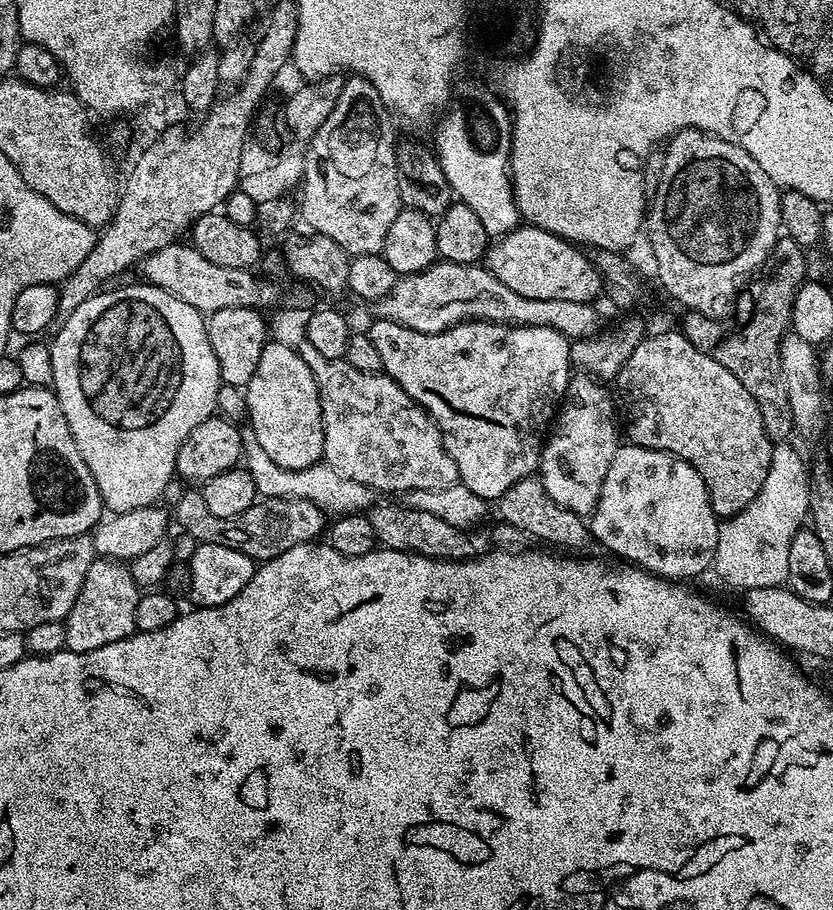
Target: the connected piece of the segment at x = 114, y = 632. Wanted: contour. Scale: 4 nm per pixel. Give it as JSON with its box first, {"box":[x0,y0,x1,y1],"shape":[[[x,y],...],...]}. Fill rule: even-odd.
{"box":[63,558,141,652],"shape":[[[98,558],[86,570],[86,580],[70,614],[63,620],[65,628],[64,648],[69,652],[89,652],[98,650],[110,642],[118,642],[136,631],[134,609],[138,607],[141,589],[137,587],[127,563],[119,560]]]}

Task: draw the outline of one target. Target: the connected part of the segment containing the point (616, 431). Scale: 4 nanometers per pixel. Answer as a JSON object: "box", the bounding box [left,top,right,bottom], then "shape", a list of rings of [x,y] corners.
{"box":[538,374,622,518],"shape":[[[589,374],[573,375],[568,381],[567,393],[554,417],[554,423],[547,433],[544,447],[540,449],[540,466],[538,475],[546,486],[546,494],[562,506],[588,518],[596,510],[596,503],[602,490],[602,482],[606,482],[606,470],[610,470],[610,462],[614,458],[616,449],[622,440],[622,432],[618,427],[618,408],[608,397],[603,383],[595,376]]]}

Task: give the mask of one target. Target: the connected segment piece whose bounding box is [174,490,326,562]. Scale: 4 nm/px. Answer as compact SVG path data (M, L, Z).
M186 490L182 494L182 502L178 502L174 506L174 520L181 524L186 531L192 532L193 541L202 544L217 544L218 546L230 546L230 550L242 550L242 554L246 554L250 559L257 562L265 560L273 560L278 558L278 554L286 554L286 550L290 550L290 546L298 546L306 544L317 539L316 536L325 531L326 513L324 509L319 508L314 502L310 502L306 498L290 498L289 496L279 496L278 498L270 498L269 496L257 499L246 510L242 510L242 514L234 514L234 518L217 518L213 512L206 507L206 498L203 491Z

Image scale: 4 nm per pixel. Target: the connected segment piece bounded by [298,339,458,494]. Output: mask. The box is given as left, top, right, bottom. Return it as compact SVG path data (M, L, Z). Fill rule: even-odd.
M301 339L299 343L298 351L302 362L310 366L320 395L324 435L323 463L334 466L334 470L338 470L342 478L354 478L354 482L362 482L380 494L399 494L406 490L441 488L447 484L457 483L454 458L450 458L444 439L440 437L440 427L422 405L415 404L406 394L406 390L398 386L398 382L380 372L354 370L354 366L350 366L344 359L326 358L316 347L310 346L306 339Z

